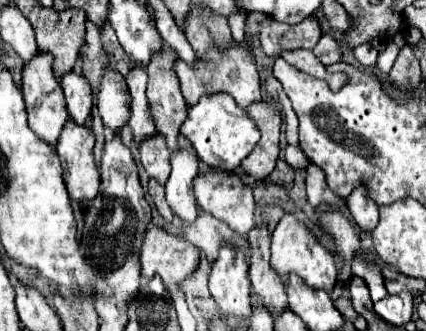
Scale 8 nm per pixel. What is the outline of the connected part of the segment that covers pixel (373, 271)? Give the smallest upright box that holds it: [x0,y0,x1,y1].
[351,258,387,302]

